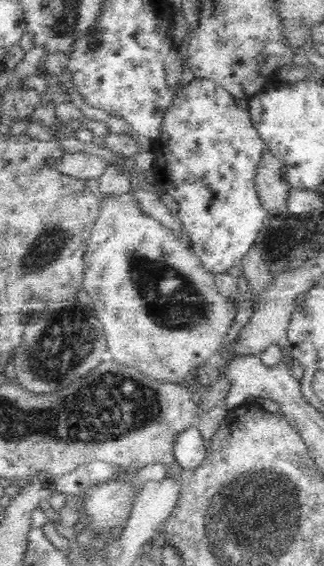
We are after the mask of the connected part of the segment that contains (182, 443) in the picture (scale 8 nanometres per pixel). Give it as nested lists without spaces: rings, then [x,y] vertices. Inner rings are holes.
[[[191,425],[175,441],[174,456],[183,469],[199,466],[207,454],[207,442],[195,425]]]

